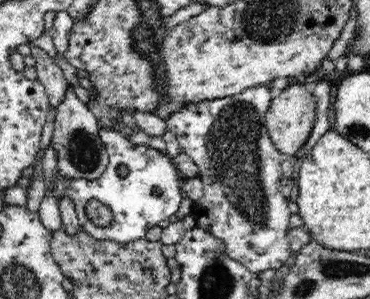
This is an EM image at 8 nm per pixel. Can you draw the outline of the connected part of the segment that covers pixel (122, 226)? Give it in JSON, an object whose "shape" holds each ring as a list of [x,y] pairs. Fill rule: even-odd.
{"shape":[[[111,125],[109,128],[99,127],[99,139],[106,147],[108,153],[108,165],[105,172],[97,180],[87,180],[75,177],[65,177],[61,173],[54,174],[52,182],[52,196],[57,201],[66,198],[73,204],[78,216],[78,221],[82,230],[95,240],[110,240],[117,244],[127,244],[133,240],[145,238],[148,230],[157,225],[165,225],[174,219],[174,215],[179,212],[179,204],[185,196],[182,190],[184,178],[178,173],[171,163],[167,153],[157,152],[153,148],[132,145],[127,137],[118,128]],[[121,166],[127,168],[127,174],[122,176],[119,171]],[[153,186],[160,186],[162,193],[160,197],[153,195]],[[99,199],[99,201],[109,206],[113,211],[113,226],[99,228],[92,224],[86,217],[84,208],[87,201]]]}

